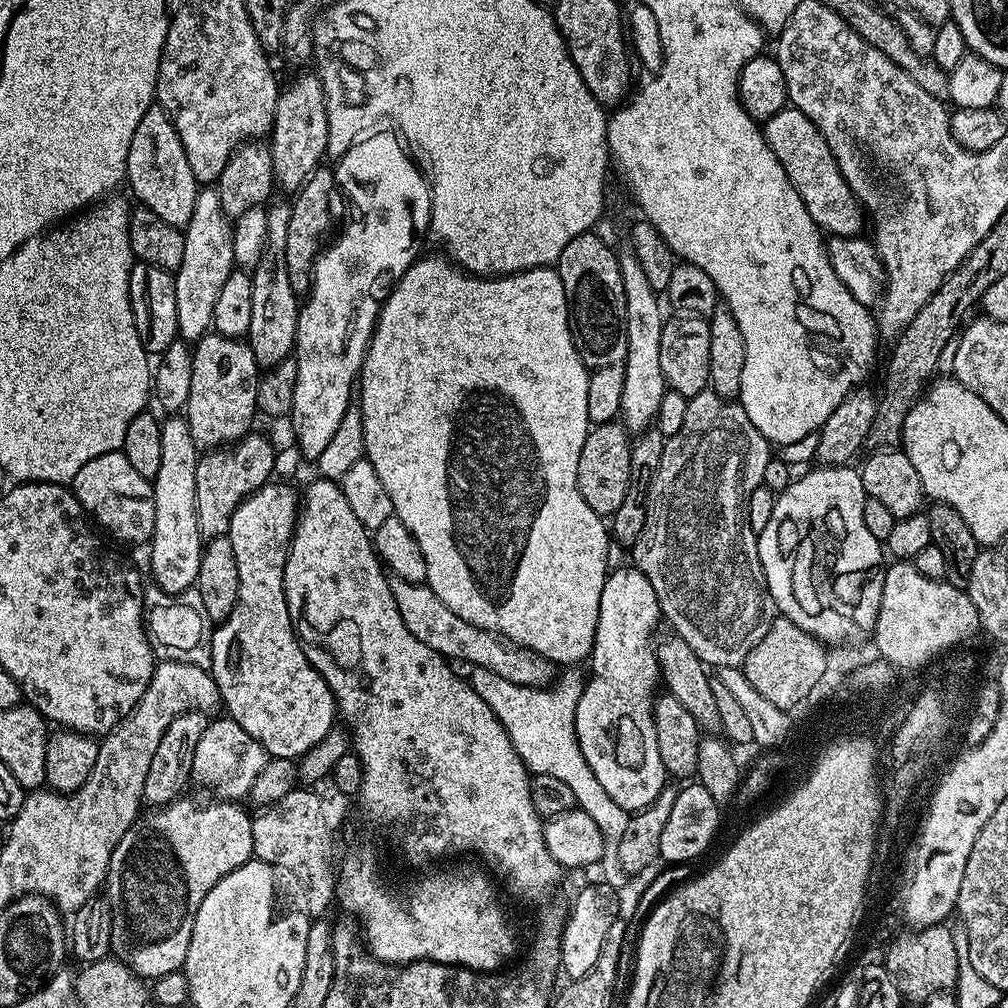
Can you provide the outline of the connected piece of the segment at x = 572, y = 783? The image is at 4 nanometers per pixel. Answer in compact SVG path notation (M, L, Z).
M482 667L472 668L469 673L469 683L479 697L494 710L511 744L518 750L529 771L533 775L556 777L565 782L566 786L574 791L578 806L590 814L590 818L603 830L604 848L600 863L603 876L601 877L612 888L623 889L628 873L618 858L617 844L621 841L623 831L629 826L631 813L619 806L614 798L606 793L600 777L590 768L578 746L575 712L586 679L583 671L581 674L578 669L570 668L561 675L559 673L549 686L509 682L502 675L492 670L484 670Z

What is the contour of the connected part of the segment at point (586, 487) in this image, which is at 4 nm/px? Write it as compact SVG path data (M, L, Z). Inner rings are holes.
M611 420L589 427L586 442L582 442L582 454L578 454L578 490L594 514L611 518L618 506L622 506L622 498L626 498L626 490L630 486L631 453L632 440L623 423Z

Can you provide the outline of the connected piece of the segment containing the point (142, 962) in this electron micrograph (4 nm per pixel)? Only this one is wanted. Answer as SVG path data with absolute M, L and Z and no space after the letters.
M177 798L157 807L155 810L148 810L132 823L132 828L122 834L118 846L112 852L110 866L106 877L106 895L108 904L112 908L112 951L111 955L129 968L129 970L140 977L145 982L151 982L158 979L159 976L165 976L171 972L181 971L184 967L186 950L190 946L190 934L194 930L194 918L198 914L198 906L202 906L202 898L210 889L218 883L226 874L230 874L238 866L242 866L248 860L253 859L252 855L252 816L243 807L240 802L231 800L213 799L213 804L199 804L196 800L184 800Z

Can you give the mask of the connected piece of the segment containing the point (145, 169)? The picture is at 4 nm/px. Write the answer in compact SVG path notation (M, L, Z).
M153 104L138 122L130 142L130 154L127 155L125 177L138 198L136 200L164 219L188 217L193 213L193 202L200 189L191 164L191 157L182 148L181 139L167 112L159 104Z

